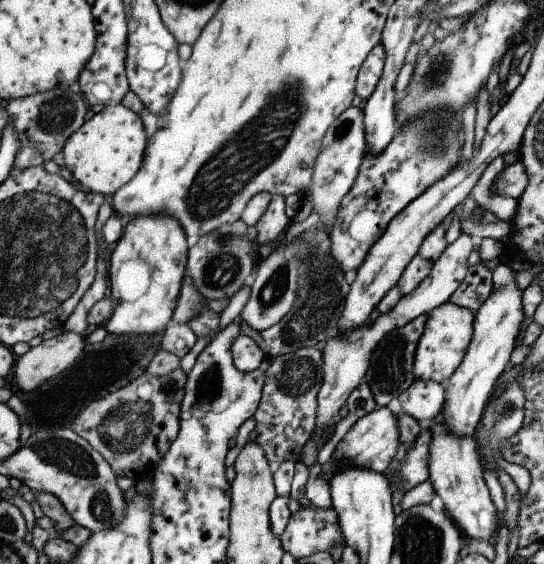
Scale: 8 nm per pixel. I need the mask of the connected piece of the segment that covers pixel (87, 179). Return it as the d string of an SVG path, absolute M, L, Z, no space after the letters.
M108 104L85 122L66 141L64 153L66 166L72 176L86 189L104 195L107 199L127 182L130 182L145 158L146 130L139 114L123 106Z

